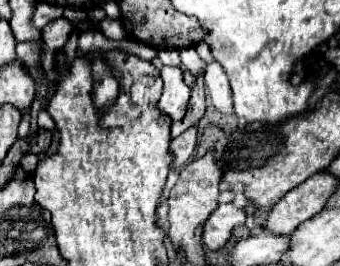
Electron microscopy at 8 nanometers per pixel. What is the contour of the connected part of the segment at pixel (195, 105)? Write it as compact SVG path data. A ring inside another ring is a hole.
M200 72L200 76L196 78L196 84L192 86L192 94L190 94L190 104L188 104L186 116L180 122L172 124L172 138L180 136L184 130L188 130L188 126L196 126L200 116L204 114L206 106L204 106L204 80L202 78L204 76Z

